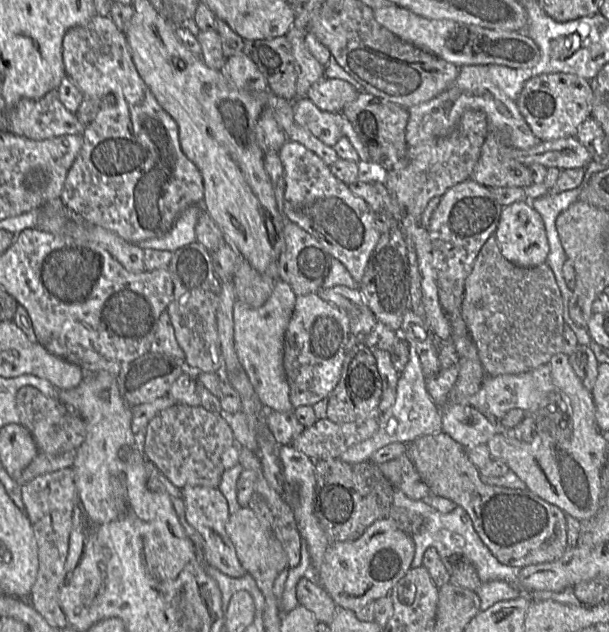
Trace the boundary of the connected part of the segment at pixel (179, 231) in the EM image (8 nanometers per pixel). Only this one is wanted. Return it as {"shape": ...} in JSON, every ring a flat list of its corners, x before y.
{"shape":[[201,205,187,208,177,219,172,229,165,235,137,243,143,250,157,249,174,253,177,249,196,241,195,226,198,216,205,211]]}

